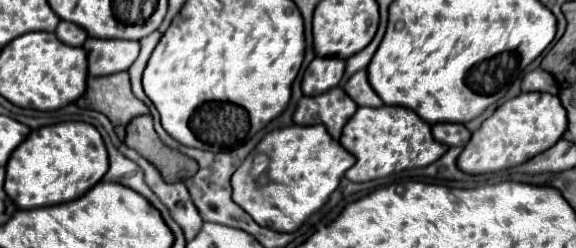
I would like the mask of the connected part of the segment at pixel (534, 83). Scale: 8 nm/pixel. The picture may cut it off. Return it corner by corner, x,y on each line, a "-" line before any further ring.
541,68
529,72
523,78
523,92
551,92
551,94
559,94
559,86
555,82
555,78
551,78
549,72
543,72

